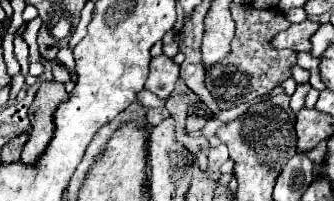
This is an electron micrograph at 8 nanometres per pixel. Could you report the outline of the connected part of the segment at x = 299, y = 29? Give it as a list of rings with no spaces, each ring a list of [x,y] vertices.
[[[304,20],[300,24],[292,24],[284,32],[278,32],[270,44],[272,44],[272,48],[278,48],[278,50],[288,48],[294,52],[310,52],[310,36],[316,30],[318,30],[318,24]]]

